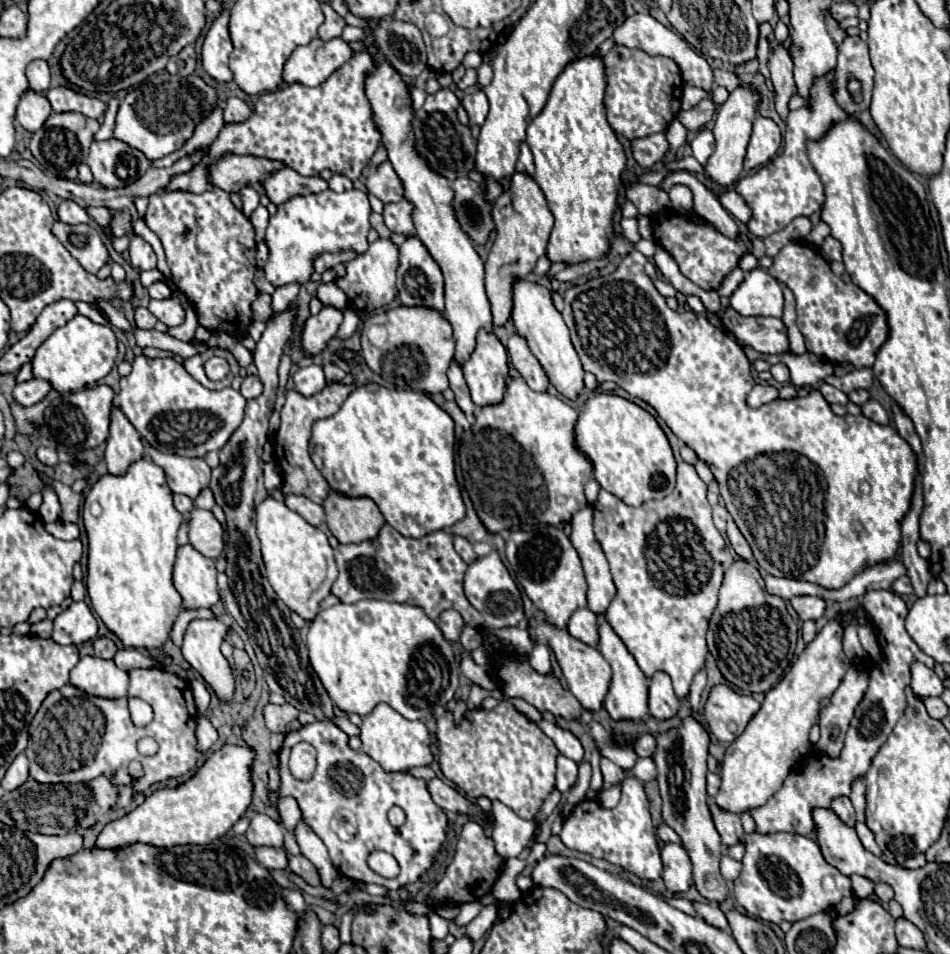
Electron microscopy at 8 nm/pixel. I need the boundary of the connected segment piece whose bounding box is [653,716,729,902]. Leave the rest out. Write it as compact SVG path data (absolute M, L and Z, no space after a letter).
M685 718L679 728L669 730L667 734L657 736L657 752L653 756L657 764L657 782L663 800L661 816L663 822L677 832L683 842L685 852L693 864L693 884L703 898L709 902L723 902L727 898L727 882L719 872L721 860L721 838L713 826L709 814L709 796L705 792L705 774L707 774L707 746L709 734L693 718Z

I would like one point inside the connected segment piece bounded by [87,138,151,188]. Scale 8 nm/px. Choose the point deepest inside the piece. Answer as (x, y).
(104, 154)

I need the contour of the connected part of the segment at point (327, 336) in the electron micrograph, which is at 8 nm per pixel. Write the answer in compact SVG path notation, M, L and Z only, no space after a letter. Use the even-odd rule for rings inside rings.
M325 306L317 316L309 316L301 334L301 352L305 356L323 352L327 342L337 334L341 322L343 314L333 306Z

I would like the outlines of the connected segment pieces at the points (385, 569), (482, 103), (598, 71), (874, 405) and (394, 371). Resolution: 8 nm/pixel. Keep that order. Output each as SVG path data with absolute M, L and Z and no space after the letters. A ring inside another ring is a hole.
M385 524L379 532L377 538L361 542L361 544L339 544L335 548L335 560L337 560L337 568L339 568L339 576L333 584L333 594L341 598L341 602L357 602L363 598L375 598L375 600L387 600L387 602L399 602L399 604L409 604L409 606L419 606L425 610L425 614L431 620L437 620L441 612L453 608L457 610L463 620L465 626L471 628L485 628L485 622L481 618L481 614L469 604L469 600L463 594L463 576L467 570L467 564L459 558L459 554L453 548L453 536L445 530L439 532L431 532L419 540L415 538L405 538L401 536L395 528L391 528L389 524Z
M475 90L473 94L465 94L461 104L469 114L469 126L481 126L485 122L489 112L489 102L481 90Z
M595 56L575 60L557 76L545 108L527 126L527 144L535 158L533 178L543 190L549 210L555 218L555 226L551 230L551 238L547 244L547 258L551 262L563 262L567 266L575 266L589 260L599 260L611 250L613 216L615 210L619 208L617 198L619 192L623 190L621 176L627 168L627 156L605 118L603 94L605 94L603 60Z
M877 400L865 402L865 404L861 406L861 410L863 410L863 414L865 414L869 420L873 420L873 422L877 422L877 424L887 424L887 422L889 422L887 412L883 410L883 406L881 406Z
M397 306L393 310L387 310L383 314L375 314L371 318L365 320L365 326L361 330L361 352L363 358L367 362L367 366L379 374L387 384L399 388L399 390L419 390L419 392L427 392L427 394L439 394L445 392L449 388L447 382L447 368L453 360L453 350L455 350L455 340L453 340L453 332L451 332L451 324L445 318L443 312L435 310L435 308L423 308L423 306ZM371 326L383 326L387 336L385 340L377 346L369 340L369 328Z

